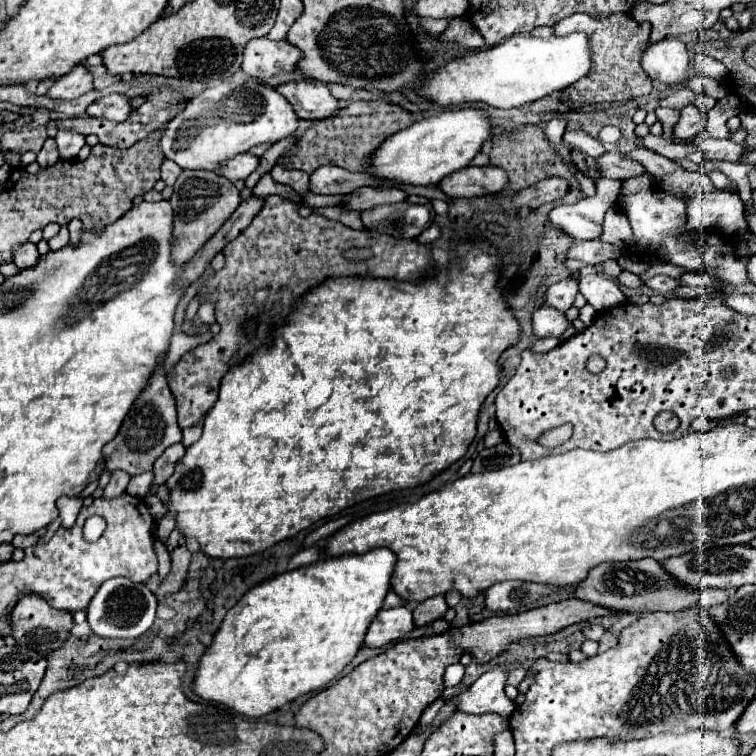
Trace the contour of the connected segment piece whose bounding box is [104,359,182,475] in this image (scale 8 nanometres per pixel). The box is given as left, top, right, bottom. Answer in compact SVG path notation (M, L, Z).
M162 359L158 363L158 371L154 371L154 379L150 379L150 381L152 381L150 387L146 387L146 391L142 391L142 395L136 399L136 403L130 409L130 415L124 419L118 435L104 447L108 471L122 469L128 475L138 475L138 473L150 471L152 463L164 453L164 449L182 439L182 431L176 423L176 403L168 389L164 371L162 371Z

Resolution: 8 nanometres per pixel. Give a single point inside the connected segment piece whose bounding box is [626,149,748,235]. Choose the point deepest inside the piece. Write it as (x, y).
(708, 208)

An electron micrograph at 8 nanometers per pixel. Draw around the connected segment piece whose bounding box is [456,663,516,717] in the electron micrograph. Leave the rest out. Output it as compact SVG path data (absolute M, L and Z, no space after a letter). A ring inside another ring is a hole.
M502 663L486 671L472 687L468 687L458 699L456 709L466 713L498 713L502 717L510 717L514 711L514 701L504 695L506 679L512 671L514 663Z

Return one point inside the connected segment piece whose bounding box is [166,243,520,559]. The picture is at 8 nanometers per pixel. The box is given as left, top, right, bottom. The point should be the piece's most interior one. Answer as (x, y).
(363, 392)

